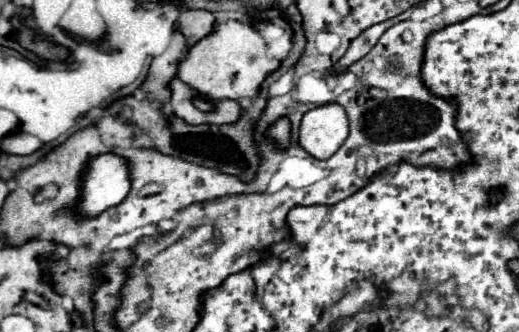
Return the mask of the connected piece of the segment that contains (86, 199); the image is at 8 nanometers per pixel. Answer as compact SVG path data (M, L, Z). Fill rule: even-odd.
M103 154L89 162L83 194L77 210L85 216L97 216L117 206L129 192L129 166L115 154Z

